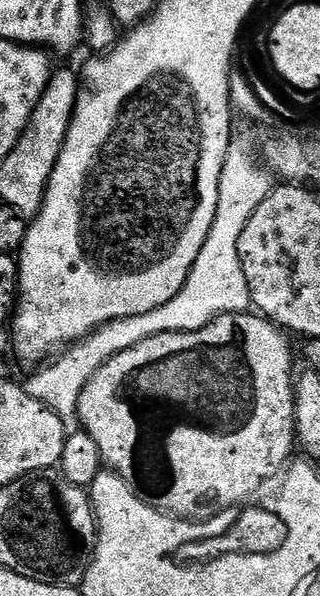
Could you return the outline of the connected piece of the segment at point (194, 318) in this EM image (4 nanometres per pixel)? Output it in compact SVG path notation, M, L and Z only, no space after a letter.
M230 143L225 159L219 186L219 206L215 210L215 222L211 222L211 234L207 234L207 242L203 242L203 250L199 250L199 258L195 258L195 266L191 266L191 274L187 274L183 290L179 290L171 302L147 314L119 318L104 324L85 340L66 348L52 363L45 366L50 368L42 367L42 372L24 385L31 398L39 398L39 402L59 414L59 422L63 422L65 433L82 431L81 420L77 417L79 398L87 382L91 382L95 373L104 364L111 362L113 356L123 354L123 350L131 350L131 346L139 346L139 342L155 334L203 330L203 326L215 318L250 311L247 278L243 278L243 266L239 262L239 237L243 234L243 226L247 226L251 214L255 214L263 198L273 192L275 176L259 159L258 153L253 153L251 145L237 143Z

